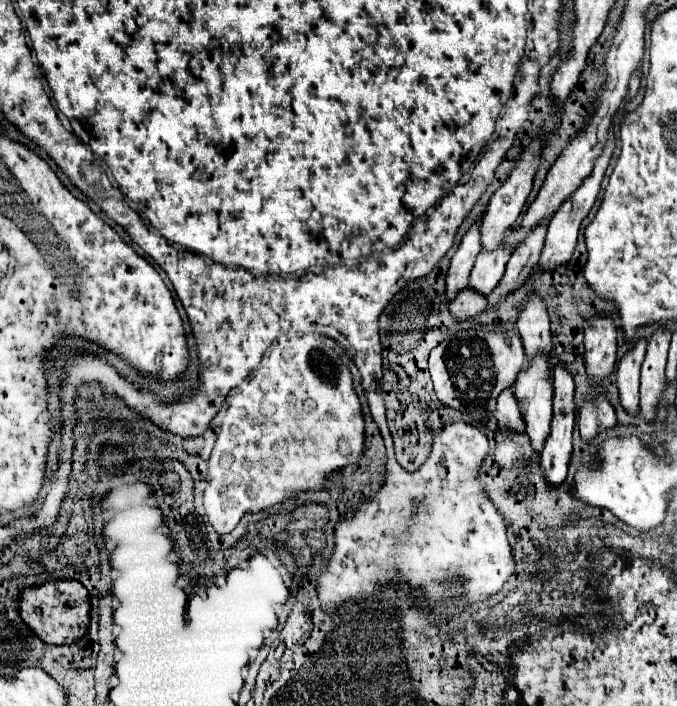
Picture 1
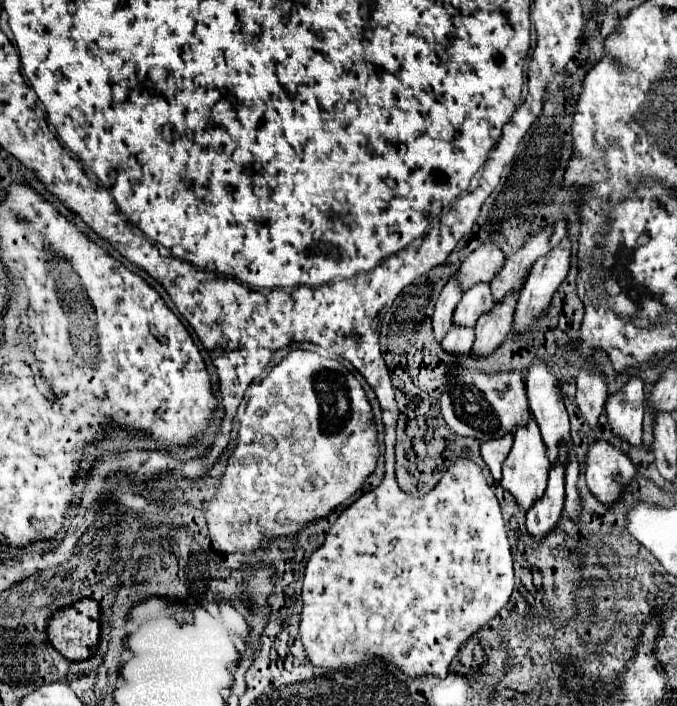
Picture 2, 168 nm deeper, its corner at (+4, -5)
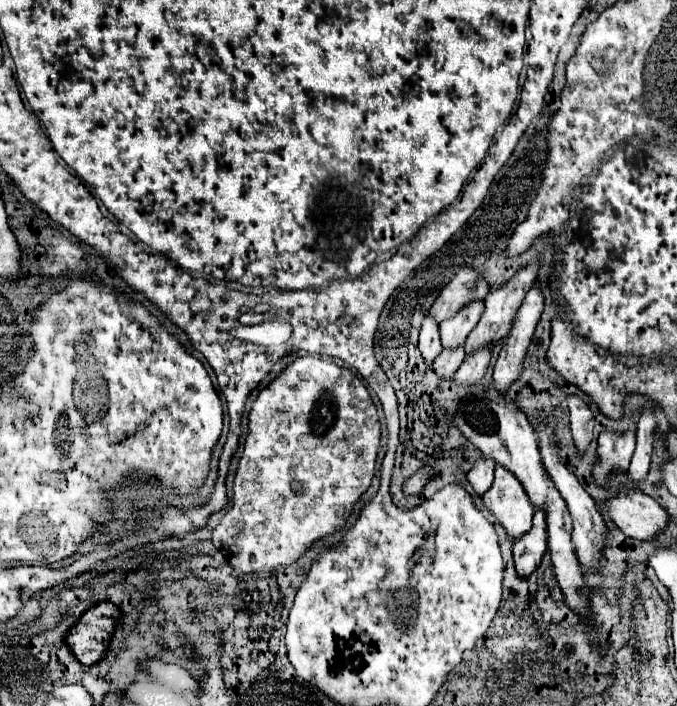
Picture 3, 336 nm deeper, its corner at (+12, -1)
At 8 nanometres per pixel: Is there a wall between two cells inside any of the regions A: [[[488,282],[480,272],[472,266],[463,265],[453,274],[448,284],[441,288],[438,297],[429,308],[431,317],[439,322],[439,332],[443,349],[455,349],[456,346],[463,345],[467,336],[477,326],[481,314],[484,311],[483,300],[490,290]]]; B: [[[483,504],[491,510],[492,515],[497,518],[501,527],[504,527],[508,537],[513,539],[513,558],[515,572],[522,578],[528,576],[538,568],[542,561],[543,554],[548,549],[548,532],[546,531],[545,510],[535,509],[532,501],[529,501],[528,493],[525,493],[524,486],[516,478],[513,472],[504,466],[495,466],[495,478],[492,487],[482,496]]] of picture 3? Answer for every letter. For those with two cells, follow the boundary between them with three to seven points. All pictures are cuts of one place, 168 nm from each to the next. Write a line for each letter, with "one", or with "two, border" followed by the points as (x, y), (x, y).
A: two, border (482, 301), (476, 299), (466, 305), (462, 305), (450, 317), (439, 322)
B: two, border (535, 509), (532, 515), (531, 527), (525, 533), (513, 539)

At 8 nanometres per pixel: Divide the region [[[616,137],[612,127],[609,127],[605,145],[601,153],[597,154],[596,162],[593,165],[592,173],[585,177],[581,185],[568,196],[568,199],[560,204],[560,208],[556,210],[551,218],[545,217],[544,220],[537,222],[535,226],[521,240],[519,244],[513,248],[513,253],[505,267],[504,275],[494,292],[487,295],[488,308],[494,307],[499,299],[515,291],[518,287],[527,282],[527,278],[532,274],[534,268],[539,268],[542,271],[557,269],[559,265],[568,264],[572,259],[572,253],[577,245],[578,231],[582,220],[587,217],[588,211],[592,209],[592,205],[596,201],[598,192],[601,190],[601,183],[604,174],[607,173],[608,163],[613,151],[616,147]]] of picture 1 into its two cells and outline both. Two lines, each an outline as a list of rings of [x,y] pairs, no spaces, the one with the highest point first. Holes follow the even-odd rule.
[[[609,127],[607,138],[605,138],[605,145],[601,153],[597,154],[596,162],[593,165],[592,173],[585,177],[581,182],[581,185],[568,196],[568,199],[560,204],[560,208],[556,210],[553,216],[550,218],[549,225],[547,227],[547,234],[545,237],[545,243],[541,251],[541,256],[538,263],[538,268],[542,271],[557,269],[559,265],[568,264],[572,259],[572,253],[577,245],[578,231],[582,220],[587,217],[588,211],[592,209],[592,205],[596,201],[598,192],[601,190],[601,183],[604,178],[604,174],[607,173],[608,163],[610,157],[613,155],[613,151],[616,147],[616,137],[612,127]]]
[[[550,218],[537,222],[535,226],[513,248],[513,253],[505,267],[504,275],[494,292],[487,295],[488,308],[494,307],[499,299],[515,291],[518,287],[527,282],[527,278],[532,274],[532,270],[538,267],[541,251],[545,243],[547,227]]]

